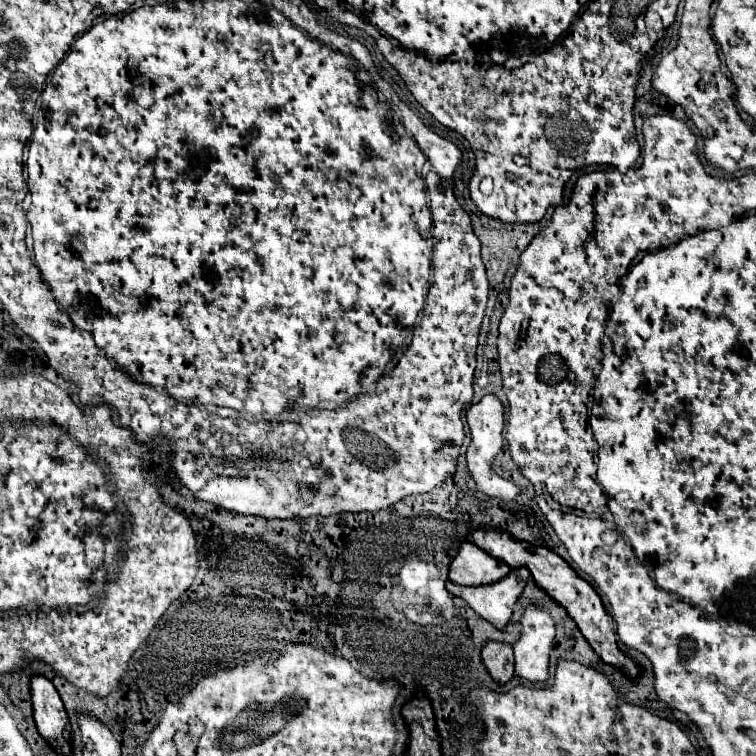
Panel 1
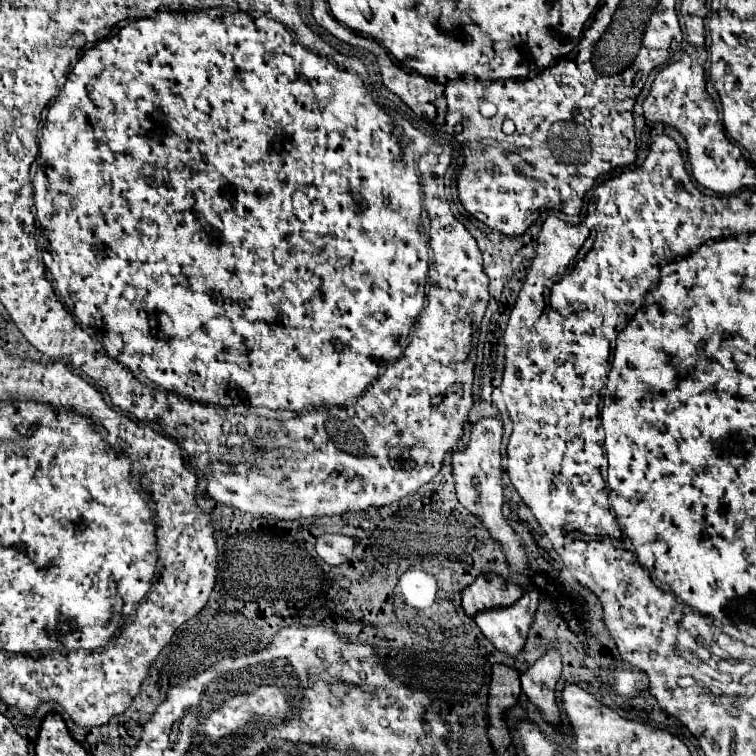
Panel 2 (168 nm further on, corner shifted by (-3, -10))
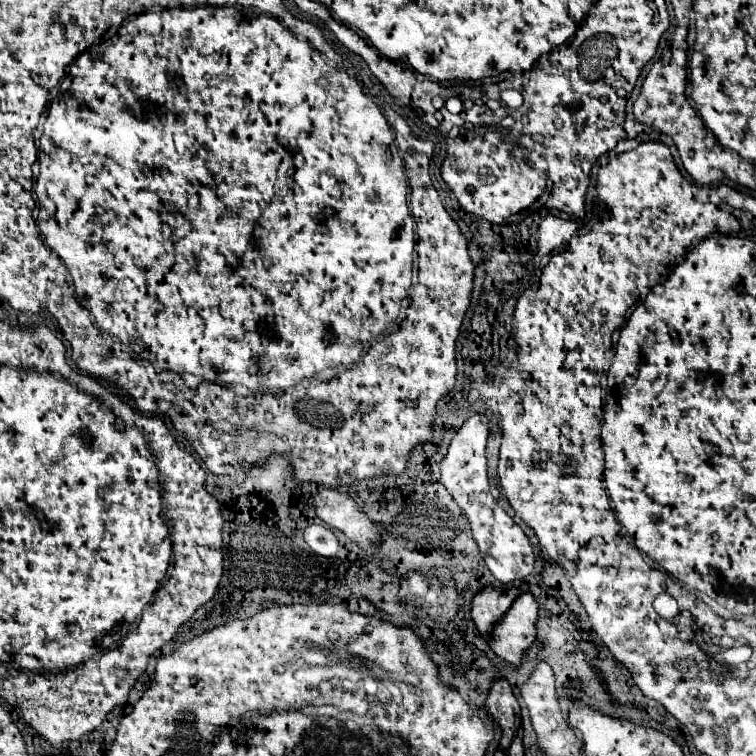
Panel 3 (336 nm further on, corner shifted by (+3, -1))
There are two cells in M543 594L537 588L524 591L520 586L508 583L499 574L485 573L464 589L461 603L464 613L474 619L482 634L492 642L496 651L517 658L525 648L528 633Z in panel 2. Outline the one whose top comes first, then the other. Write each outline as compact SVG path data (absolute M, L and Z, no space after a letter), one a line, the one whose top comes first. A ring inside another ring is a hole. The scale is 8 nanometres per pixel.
M485 573L464 589L462 609L474 619L480 612L513 606L523 595L524 590L519 585L506 582L499 574Z
M537 588L524 591L513 606L480 612L474 617L474 622L496 651L517 658L525 648L542 598L543 594Z

